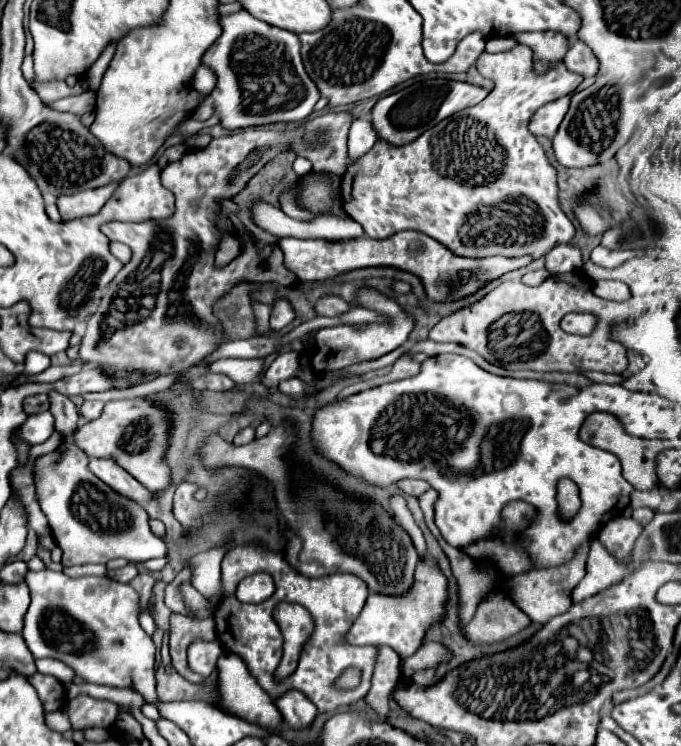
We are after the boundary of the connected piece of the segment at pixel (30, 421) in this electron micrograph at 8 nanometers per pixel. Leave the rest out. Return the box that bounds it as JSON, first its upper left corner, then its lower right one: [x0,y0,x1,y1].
[14,411,54,445]

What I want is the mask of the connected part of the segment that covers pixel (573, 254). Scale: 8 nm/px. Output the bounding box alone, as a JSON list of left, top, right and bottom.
[546,243,582,273]

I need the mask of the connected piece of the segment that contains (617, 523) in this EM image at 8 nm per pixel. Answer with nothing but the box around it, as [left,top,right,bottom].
[598,516,642,559]

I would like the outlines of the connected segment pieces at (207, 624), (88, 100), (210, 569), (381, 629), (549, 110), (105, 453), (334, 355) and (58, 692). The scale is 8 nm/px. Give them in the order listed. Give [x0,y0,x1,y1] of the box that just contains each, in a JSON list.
[[170,616,216,681],[46,91,96,117],[190,549,224,597],[348,555,448,659],[530,97,570,139],[74,397,172,499],[310,289,414,373],[28,673,66,713]]

